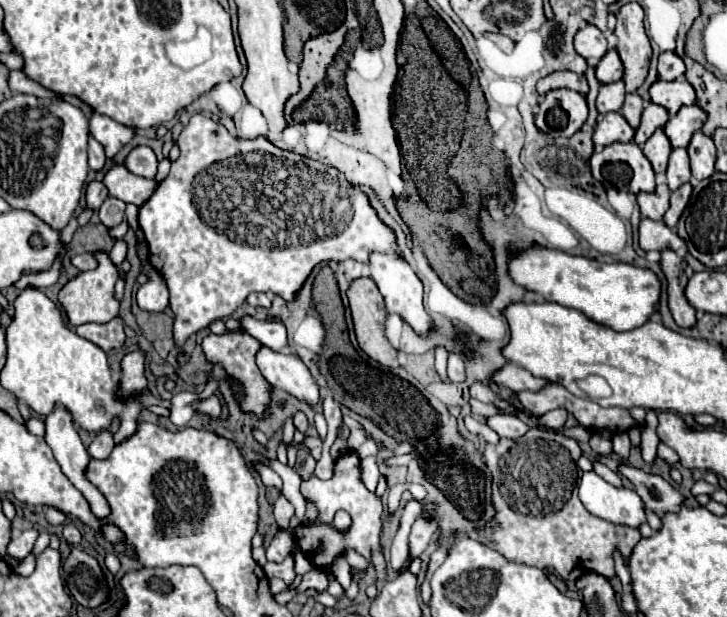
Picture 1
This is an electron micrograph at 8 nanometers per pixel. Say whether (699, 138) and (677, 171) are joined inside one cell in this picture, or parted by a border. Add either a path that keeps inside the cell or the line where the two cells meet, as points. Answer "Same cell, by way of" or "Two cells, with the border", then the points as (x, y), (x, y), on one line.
Two cells, with the border (687, 148), (693, 181)

